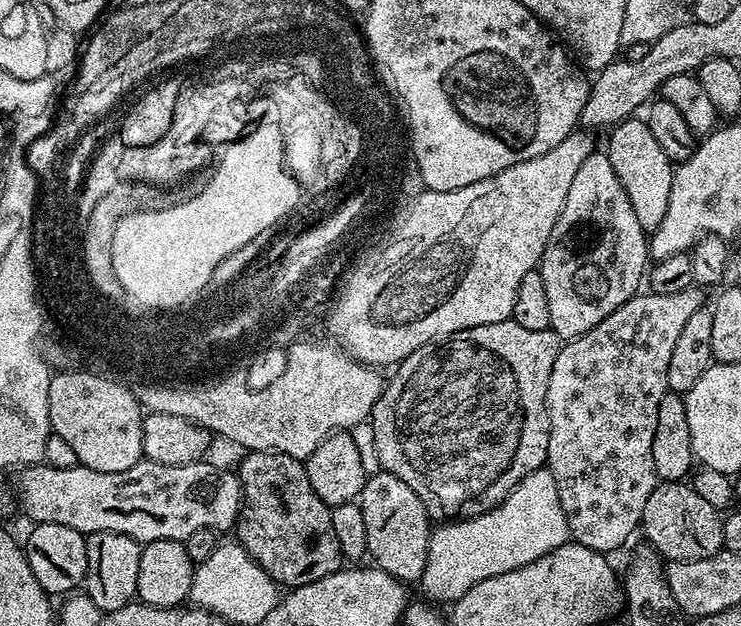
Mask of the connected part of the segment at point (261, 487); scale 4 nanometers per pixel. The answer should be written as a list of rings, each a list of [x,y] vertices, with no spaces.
[[[248,452],[245,460],[238,467],[240,491],[242,493],[242,511],[234,529],[239,543],[244,549],[268,571],[277,585],[291,590],[318,582],[331,572],[339,572],[342,557],[338,538],[334,538],[334,522],[332,508],[314,494],[314,486],[310,486],[308,469],[303,463],[290,458],[281,452]]]

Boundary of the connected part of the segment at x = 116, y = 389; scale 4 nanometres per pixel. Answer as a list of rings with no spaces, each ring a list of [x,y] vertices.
[[[79,370],[55,373],[48,390],[50,426],[58,438],[64,439],[76,455],[77,465],[99,472],[130,470],[142,459],[140,420],[136,404],[125,387],[108,377]]]

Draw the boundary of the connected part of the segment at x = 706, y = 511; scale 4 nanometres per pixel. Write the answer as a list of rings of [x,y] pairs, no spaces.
[[[660,482],[646,498],[644,513],[640,519],[642,536],[660,553],[665,561],[701,560],[710,555],[708,536],[719,538],[724,525],[721,513],[702,494],[693,490],[688,482]]]

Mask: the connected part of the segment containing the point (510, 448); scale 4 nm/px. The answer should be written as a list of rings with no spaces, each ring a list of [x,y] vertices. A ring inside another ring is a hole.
[[[516,320],[494,322],[490,326],[474,326],[470,330],[456,332],[446,336],[439,343],[430,343],[414,350],[395,365],[396,372],[385,383],[384,392],[372,407],[370,425],[372,424],[372,444],[376,447],[376,456],[380,459],[379,467],[383,471],[394,474],[394,478],[402,478],[414,494],[424,503],[429,517],[436,522],[451,522],[461,518],[477,516],[496,508],[505,500],[515,487],[531,472],[545,467],[548,458],[548,403],[546,390],[550,382],[550,370],[554,370],[554,358],[558,358],[562,341],[557,332],[551,328],[546,330],[526,330],[526,326],[518,326]]]

